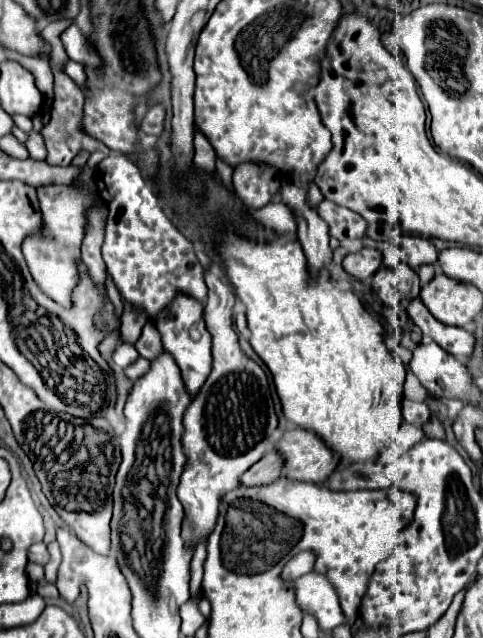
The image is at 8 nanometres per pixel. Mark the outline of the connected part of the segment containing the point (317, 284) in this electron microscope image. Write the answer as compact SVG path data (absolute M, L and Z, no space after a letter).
M226 234L222 244L218 246L218 254L224 260L226 266L226 274L230 278L230 282L236 286L236 294L238 298L246 304L246 316L248 316L248 328L252 332L250 336L250 346L254 348L254 352L262 358L262 362L268 366L268 370L272 372L274 378L274 386L282 404L282 414L290 424L296 424L304 430L314 432L318 438L322 438L326 442L326 446L340 458L338 468L356 464L356 462L364 462L364 460L376 460L380 456L380 452L384 450L386 442L396 434L396 430L402 424L402 386L404 386L404 378L406 378L406 370L404 366L396 360L396 356L386 348L384 344L384 328L382 324L372 318L364 306L360 304L356 294L350 292L340 292L326 274L310 280L308 270L306 270L306 256L302 252L302 246L298 242L266 242L266 244L258 244L258 242L250 242L244 238L238 238L234 234Z

